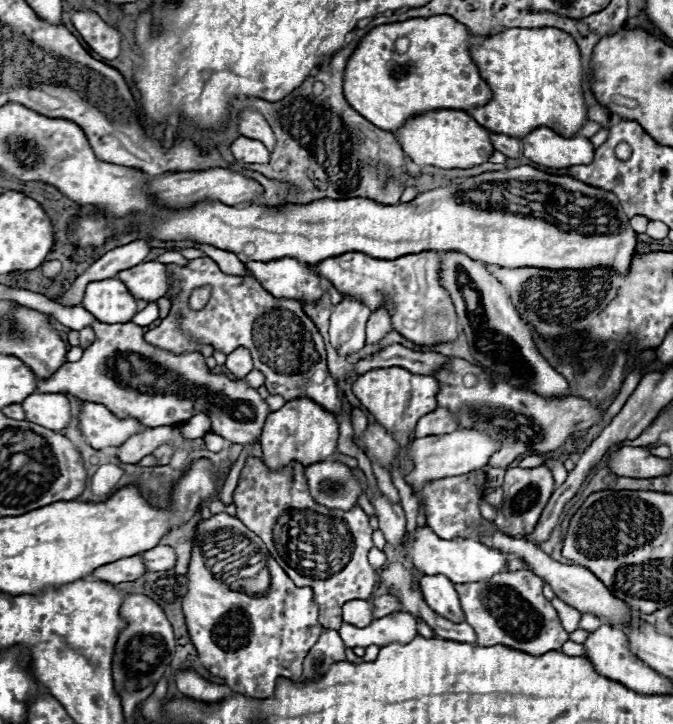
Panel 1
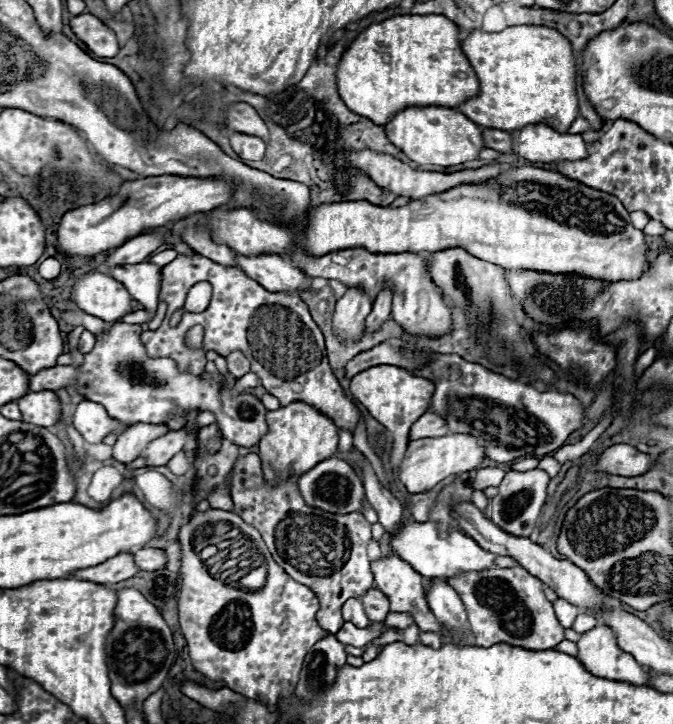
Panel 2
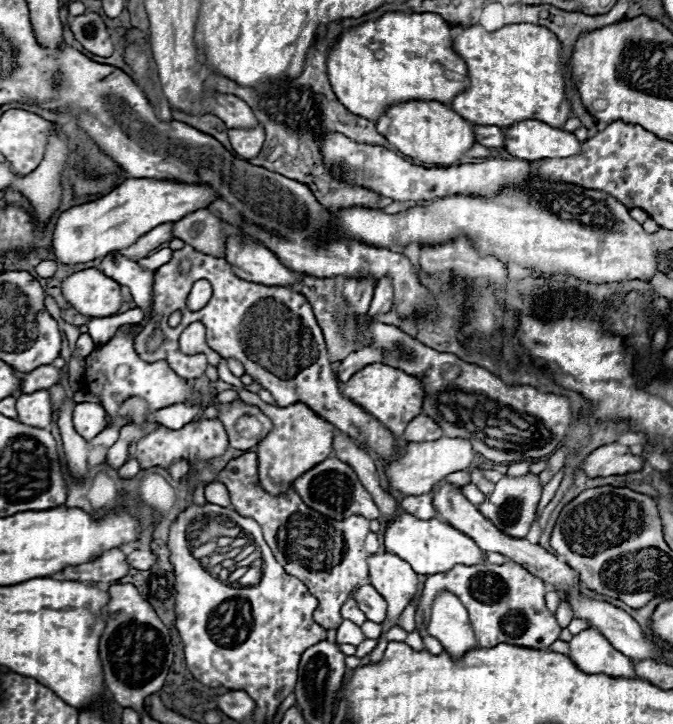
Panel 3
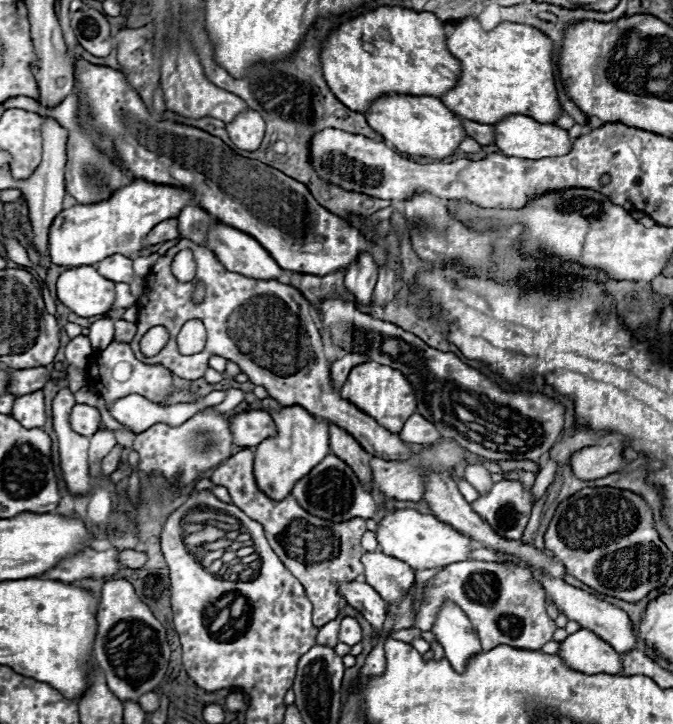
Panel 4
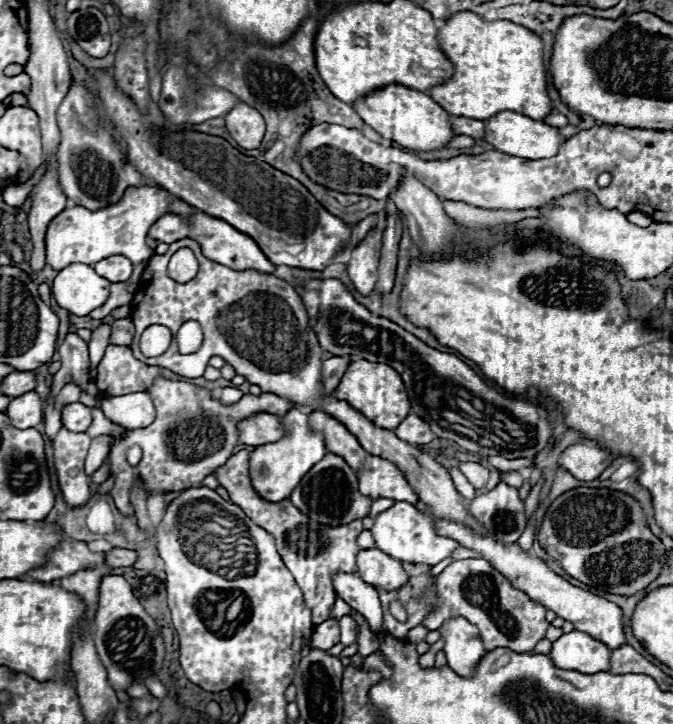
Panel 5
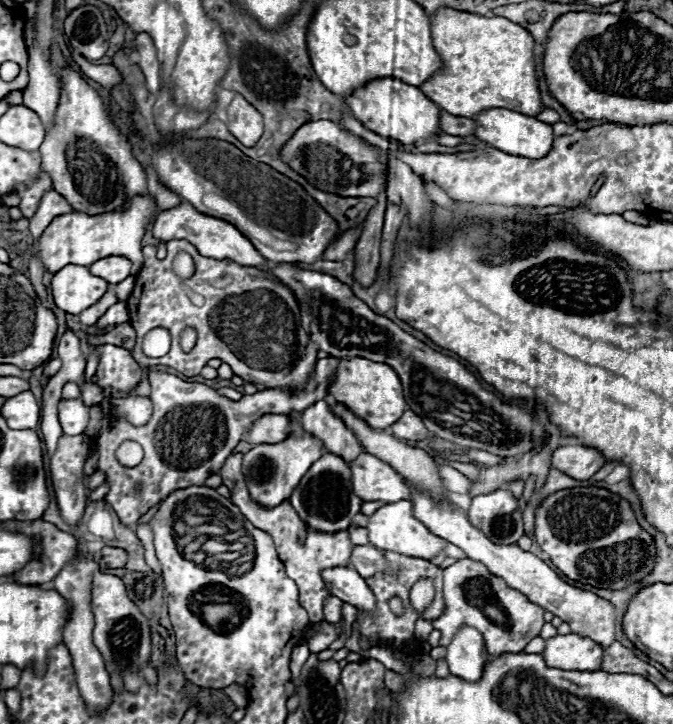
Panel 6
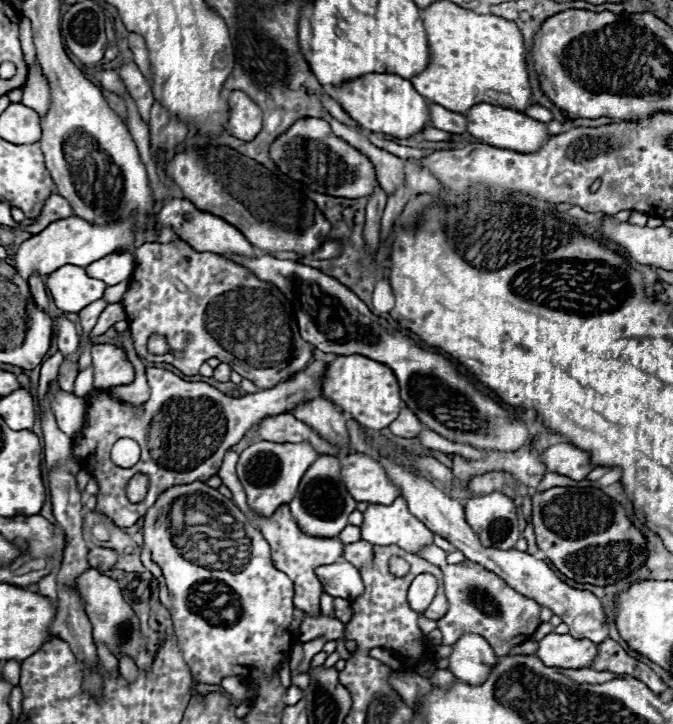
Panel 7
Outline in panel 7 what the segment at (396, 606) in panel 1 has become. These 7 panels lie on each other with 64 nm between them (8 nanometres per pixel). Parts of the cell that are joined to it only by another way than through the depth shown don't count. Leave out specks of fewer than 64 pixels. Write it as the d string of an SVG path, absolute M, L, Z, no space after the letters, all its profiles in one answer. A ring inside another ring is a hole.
M334 562L316 568L318 580L322 580L322 588L326 594L334 598L344 598L354 602L364 594L364 584L360 572L348 562Z

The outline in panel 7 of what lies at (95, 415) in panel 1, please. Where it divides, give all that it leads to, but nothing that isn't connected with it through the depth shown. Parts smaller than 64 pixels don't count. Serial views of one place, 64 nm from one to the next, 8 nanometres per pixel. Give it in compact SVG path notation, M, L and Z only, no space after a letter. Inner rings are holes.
M58 392L56 398L52 400L52 410L54 410L60 430L64 434L68 434L70 438L74 438L86 422L84 398L78 398L78 396L72 396L66 392Z

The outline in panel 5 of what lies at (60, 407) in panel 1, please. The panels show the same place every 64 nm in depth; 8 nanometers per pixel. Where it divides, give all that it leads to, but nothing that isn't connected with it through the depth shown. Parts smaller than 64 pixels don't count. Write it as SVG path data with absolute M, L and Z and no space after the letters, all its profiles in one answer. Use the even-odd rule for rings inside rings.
M26 392L18 398L12 398L10 408L6 410L6 414L10 416L10 420L16 428L22 428L22 430L36 428L44 420L42 400L36 392Z

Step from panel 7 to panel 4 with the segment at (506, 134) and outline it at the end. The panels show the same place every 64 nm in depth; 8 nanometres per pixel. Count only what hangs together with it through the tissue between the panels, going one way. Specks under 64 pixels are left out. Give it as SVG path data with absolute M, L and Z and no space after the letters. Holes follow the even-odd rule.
M508 116L494 124L496 146L506 156L524 160L540 160L564 156L572 150L572 140L566 130L556 124L540 124L530 116Z

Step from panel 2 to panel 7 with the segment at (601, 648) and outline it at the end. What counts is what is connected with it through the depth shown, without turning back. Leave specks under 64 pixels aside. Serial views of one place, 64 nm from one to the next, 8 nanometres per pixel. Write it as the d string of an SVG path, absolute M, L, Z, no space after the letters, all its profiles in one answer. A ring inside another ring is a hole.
M548 634L540 640L536 656L550 668L590 668L598 656L598 646L586 638L578 640L570 634Z

